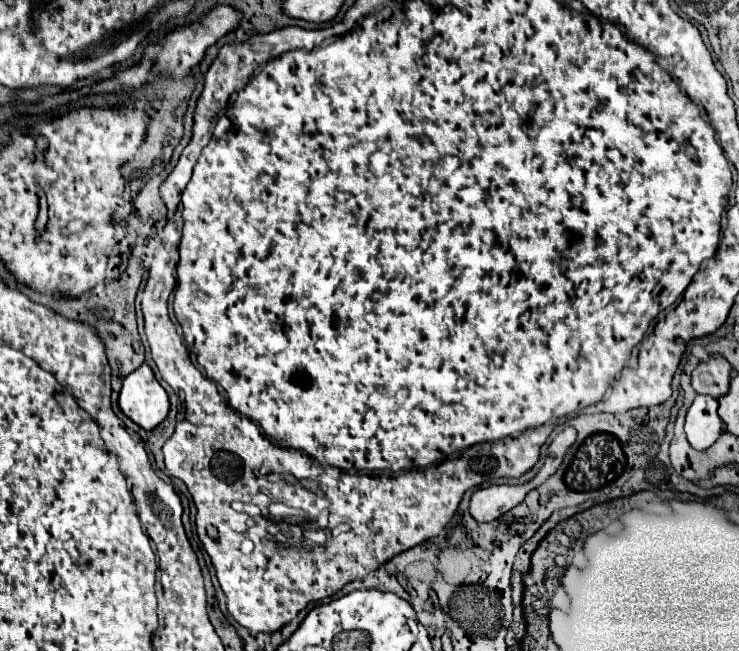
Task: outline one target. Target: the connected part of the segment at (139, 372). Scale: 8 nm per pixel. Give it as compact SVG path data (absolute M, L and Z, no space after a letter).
M144 363L124 379L118 403L124 415L128 415L146 431L160 425L166 419L170 407L168 393L156 381L148 363Z

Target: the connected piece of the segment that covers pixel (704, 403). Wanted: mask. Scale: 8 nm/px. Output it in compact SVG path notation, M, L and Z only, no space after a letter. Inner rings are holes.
M696 395L694 403L688 409L684 429L688 435L688 443L698 451L708 449L722 433L722 421L716 409L718 401L708 395Z

